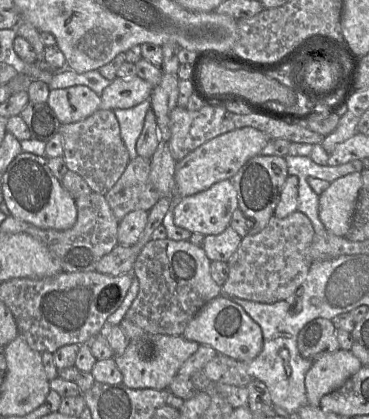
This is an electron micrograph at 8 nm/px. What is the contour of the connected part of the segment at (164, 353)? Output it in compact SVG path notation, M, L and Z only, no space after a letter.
M146 333L130 340L123 354L114 356L123 375L122 383L131 389L165 389L169 387L184 362L194 354L200 344L183 336Z

